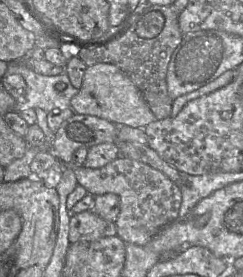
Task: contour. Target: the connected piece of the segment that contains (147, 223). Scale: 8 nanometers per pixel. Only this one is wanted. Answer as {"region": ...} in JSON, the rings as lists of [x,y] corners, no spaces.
{"region":[[[119,156],[107,165],[97,169],[75,164],[71,164],[70,166],[74,170],[78,184],[83,186],[88,194],[97,196],[106,193],[114,193],[118,195],[120,199],[120,212],[115,221],[115,225],[117,236],[119,236],[126,244],[138,246],[146,245],[164,227],[179,218],[182,202],[181,188],[164,173],[145,163]]]}

